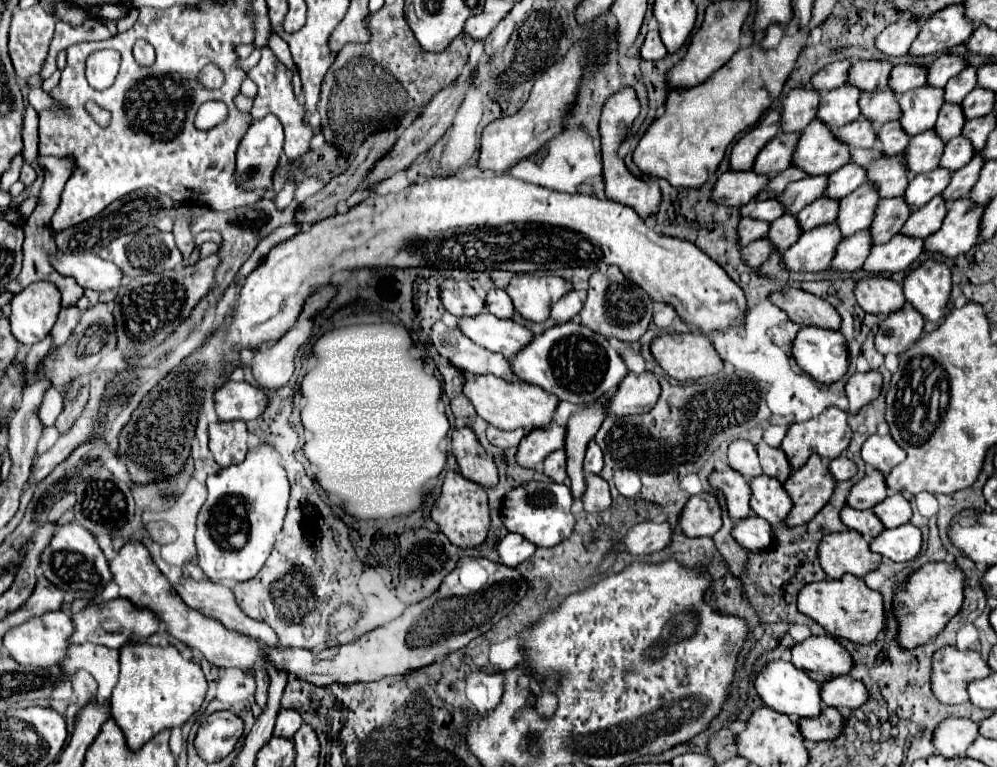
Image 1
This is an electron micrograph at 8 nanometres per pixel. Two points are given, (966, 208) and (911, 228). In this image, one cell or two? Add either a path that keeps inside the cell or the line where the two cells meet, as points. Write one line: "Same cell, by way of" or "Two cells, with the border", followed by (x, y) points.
Two cells, with the border (924, 239), (928, 238), (929, 236), (932, 236), (935, 232), (937, 232), (939, 228), (941, 228), (942, 221), (945, 220), (949, 202)

